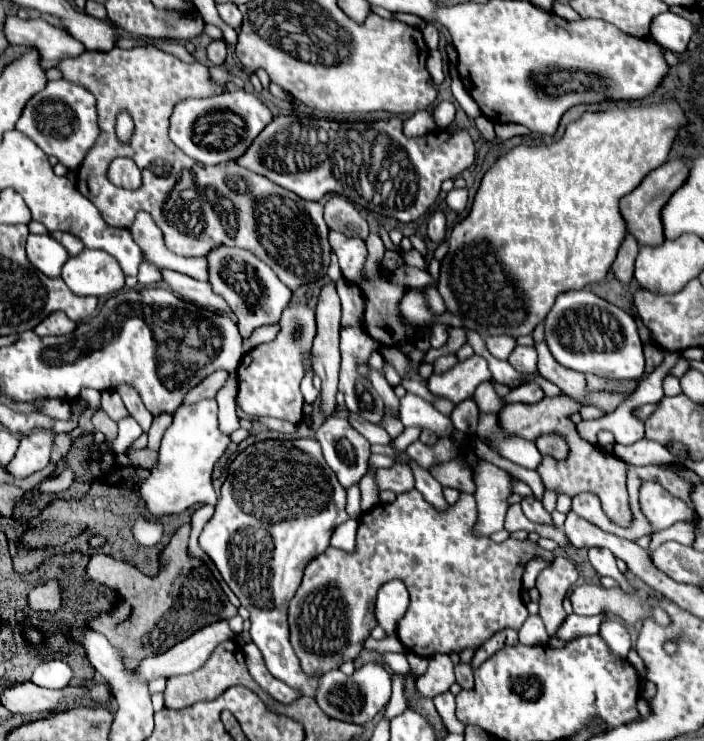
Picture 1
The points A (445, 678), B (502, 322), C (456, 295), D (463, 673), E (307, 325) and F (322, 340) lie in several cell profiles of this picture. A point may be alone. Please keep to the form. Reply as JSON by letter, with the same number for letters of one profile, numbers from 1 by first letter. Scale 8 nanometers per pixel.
{"A":1,"B":2,"C":2,"D":3,"E":4,"F":5}

